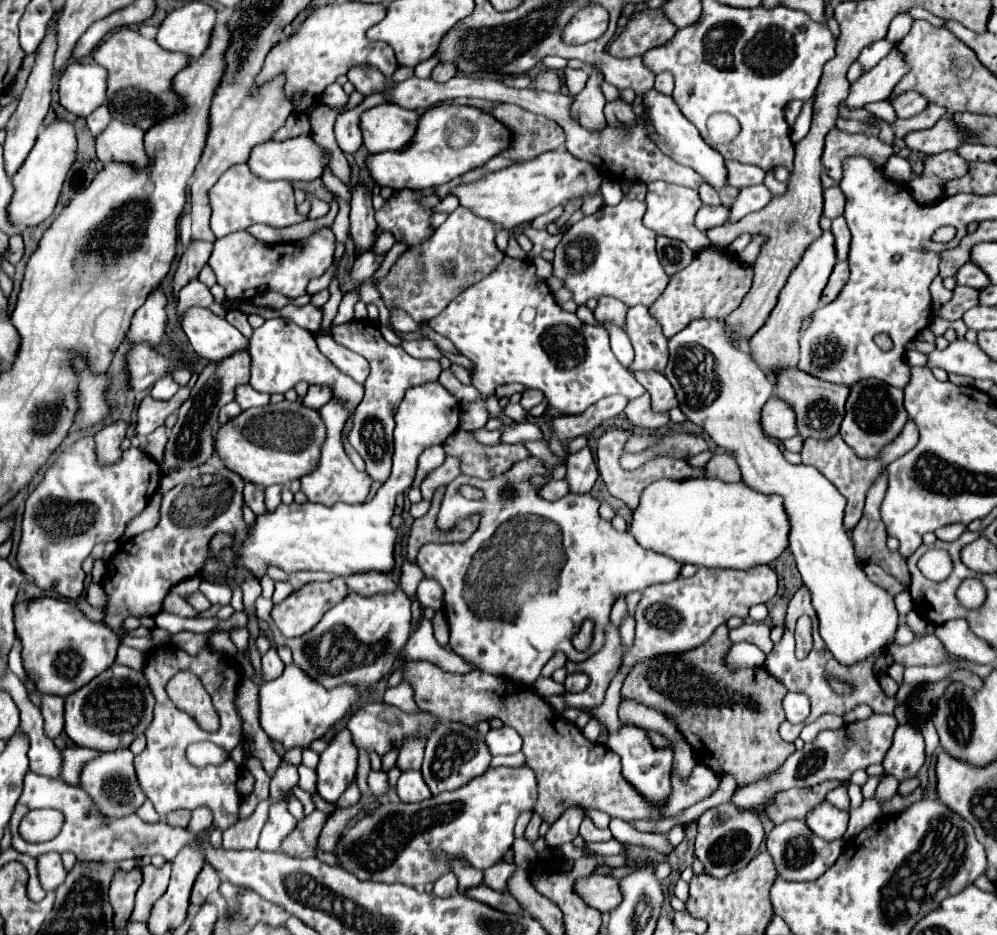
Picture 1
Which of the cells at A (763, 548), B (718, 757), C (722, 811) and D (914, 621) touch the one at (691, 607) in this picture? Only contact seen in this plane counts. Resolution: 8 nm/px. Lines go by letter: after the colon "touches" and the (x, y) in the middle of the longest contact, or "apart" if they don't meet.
A: touches (734, 568)
B: touches (666, 653)
C: apart
D: apart

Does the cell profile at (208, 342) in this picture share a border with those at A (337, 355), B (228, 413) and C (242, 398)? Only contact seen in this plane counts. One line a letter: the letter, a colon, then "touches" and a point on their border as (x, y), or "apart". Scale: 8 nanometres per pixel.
A: apart
B: apart
C: apart

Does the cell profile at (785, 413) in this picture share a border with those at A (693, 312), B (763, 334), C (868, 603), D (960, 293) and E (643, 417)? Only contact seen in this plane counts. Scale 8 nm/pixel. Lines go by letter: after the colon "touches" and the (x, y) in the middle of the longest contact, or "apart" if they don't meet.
A: apart
B: apart
C: touches (760, 425)
D: apart
E: apart

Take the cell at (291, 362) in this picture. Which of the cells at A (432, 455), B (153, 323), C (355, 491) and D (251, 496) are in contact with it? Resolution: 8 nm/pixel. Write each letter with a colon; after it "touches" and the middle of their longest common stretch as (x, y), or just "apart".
A: apart
B: apart
C: touches (342, 406)
D: apart

